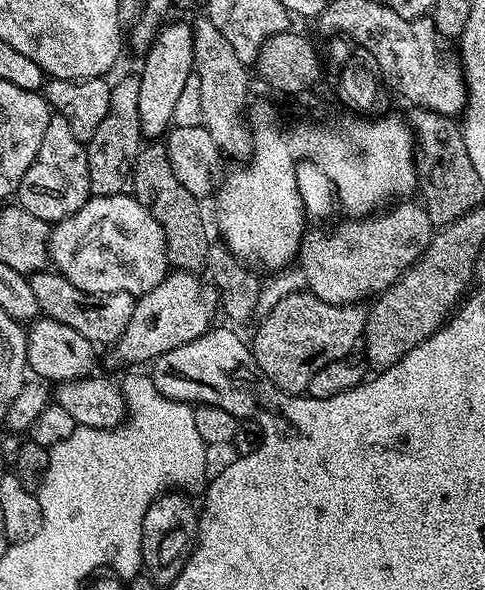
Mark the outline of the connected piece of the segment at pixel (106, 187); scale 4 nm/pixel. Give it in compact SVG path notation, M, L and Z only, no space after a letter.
M125 76L111 86L108 113L86 143L89 191L95 196L127 194L132 189L134 162L141 149L138 126L139 78Z

